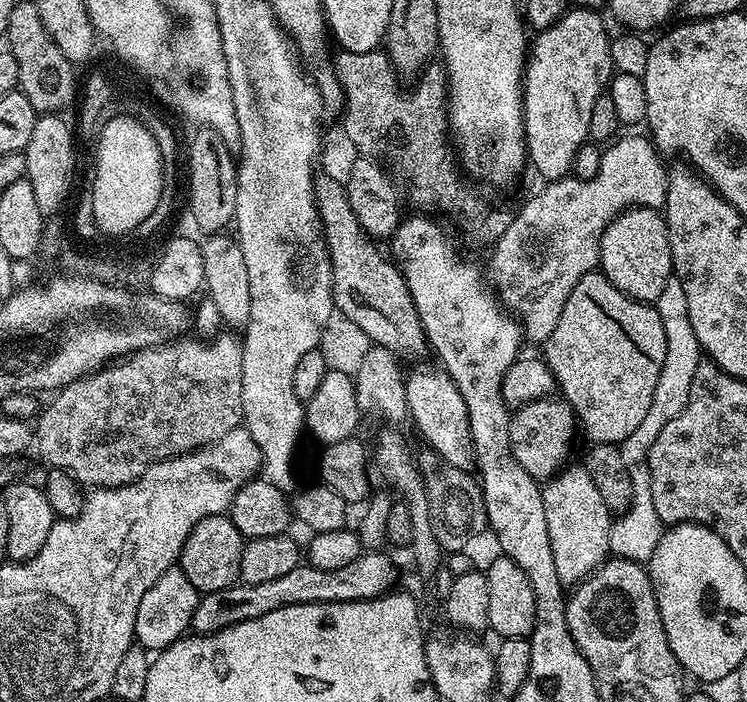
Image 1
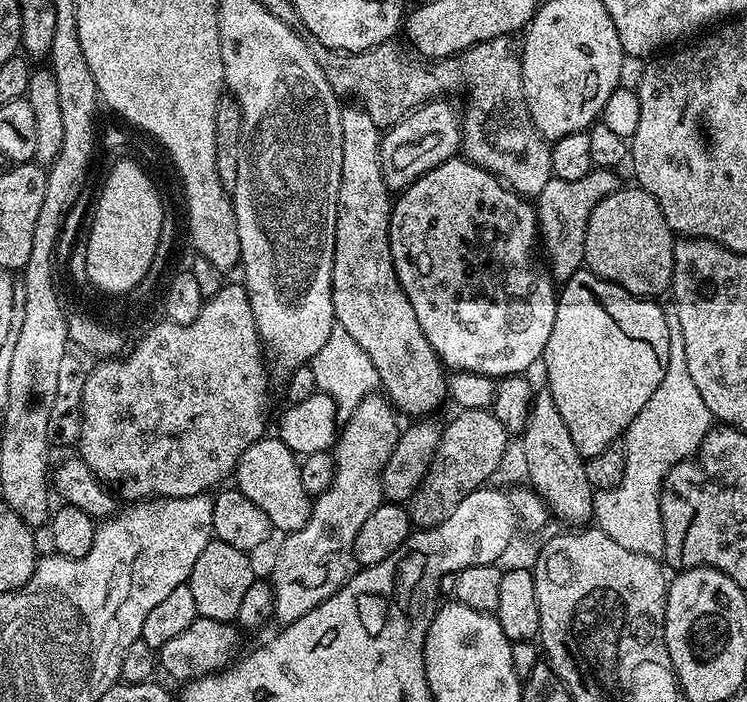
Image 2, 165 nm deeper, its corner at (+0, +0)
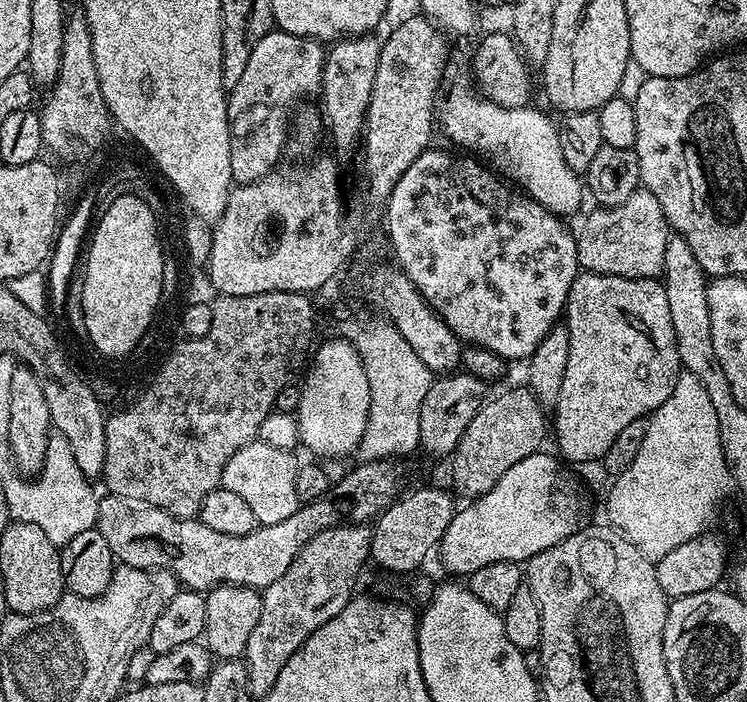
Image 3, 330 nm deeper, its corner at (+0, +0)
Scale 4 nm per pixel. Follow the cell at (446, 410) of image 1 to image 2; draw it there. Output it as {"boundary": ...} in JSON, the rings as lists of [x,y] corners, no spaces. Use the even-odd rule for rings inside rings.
{"boundary":[[[362,106],[341,107],[340,117],[342,118],[342,178],[340,179],[340,189],[338,190],[338,218],[336,219],[336,229],[334,230],[334,270],[332,271],[332,301],[334,302],[336,323],[342,330],[346,330],[346,334],[350,334],[350,338],[354,338],[354,342],[358,342],[358,346],[362,346],[362,350],[366,350],[366,355],[370,357],[370,362],[374,362],[374,370],[378,370],[380,388],[383,395],[390,401],[393,409],[400,414],[405,412],[408,418],[428,418],[433,415],[432,411],[440,403],[445,403],[448,395],[448,381],[446,379],[446,369],[441,364],[434,346],[430,346],[430,342],[426,342],[426,334],[422,334],[422,326],[418,326],[418,318],[414,315],[414,306],[410,306],[410,298],[406,298],[406,294],[398,282],[398,274],[394,270],[394,262],[390,254],[390,234],[388,233],[394,200],[389,193],[386,182],[382,178],[382,162],[380,161],[382,129],[372,121],[370,114],[366,114],[366,110]]]}

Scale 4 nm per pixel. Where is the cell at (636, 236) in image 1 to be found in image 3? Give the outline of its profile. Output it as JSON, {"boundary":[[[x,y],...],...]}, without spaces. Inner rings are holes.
{"boundary":[[[641,186],[618,206],[596,206],[593,209],[585,218],[580,232],[578,228],[575,233],[578,262],[583,271],[643,280],[663,277],[670,229],[668,220],[662,214],[662,206],[658,206],[658,198],[654,198],[654,194]]]}

